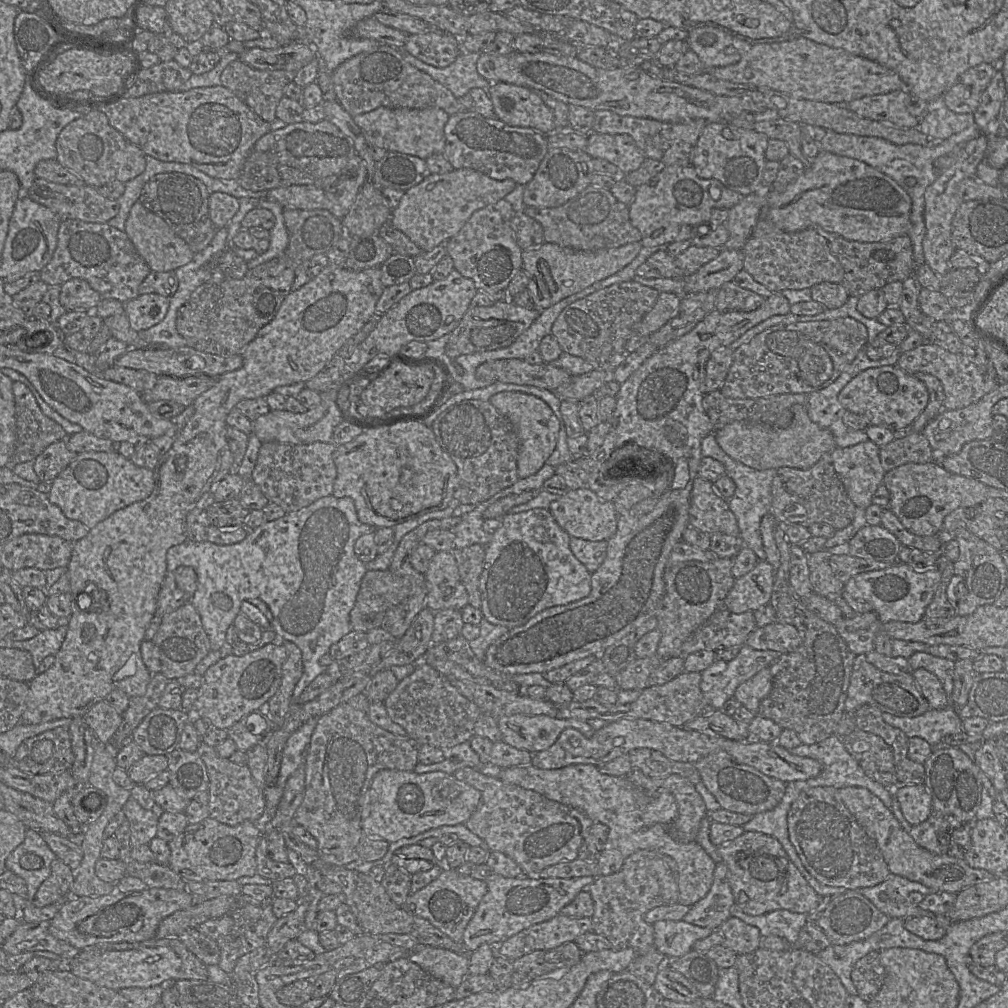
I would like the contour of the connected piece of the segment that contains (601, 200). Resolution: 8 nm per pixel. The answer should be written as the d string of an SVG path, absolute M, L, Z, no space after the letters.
M590 184L578 195L553 208L526 207L525 214L538 221L544 232L544 242L555 243L579 251L616 248L640 242L641 234L629 218L629 205L620 202L608 189Z

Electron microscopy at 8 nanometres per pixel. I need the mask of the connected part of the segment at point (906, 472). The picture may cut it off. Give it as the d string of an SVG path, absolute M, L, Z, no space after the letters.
M906 463L884 474L882 482L889 491L888 507L907 530L920 536L935 535L944 519L959 507L974 507L987 495L988 485L964 475L949 472L940 464Z

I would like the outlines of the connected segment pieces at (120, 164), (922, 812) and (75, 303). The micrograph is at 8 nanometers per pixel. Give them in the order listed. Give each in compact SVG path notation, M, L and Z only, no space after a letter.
M95 109L66 125L56 140L56 160L79 176L86 185L98 188L114 181L126 183L146 166L145 153L113 128L104 113Z
M924 784L898 785L893 795L899 801L903 816L912 826L921 824L931 815L932 796Z
M70 279L59 288L59 301L67 311L92 312L102 300L99 293L82 279Z

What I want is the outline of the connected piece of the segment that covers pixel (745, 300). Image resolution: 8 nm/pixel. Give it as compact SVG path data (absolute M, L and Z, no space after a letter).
M726 282L716 291L715 310L750 312L758 309L764 301L762 296L733 282Z

